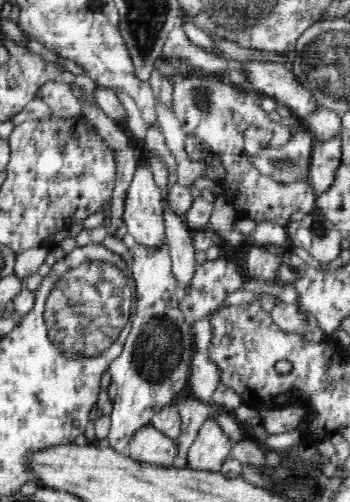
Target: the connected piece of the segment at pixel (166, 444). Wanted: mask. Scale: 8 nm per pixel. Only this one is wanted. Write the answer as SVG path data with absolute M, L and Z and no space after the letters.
M150 423L134 432L126 454L142 464L173 467L177 464L177 440L166 437Z

